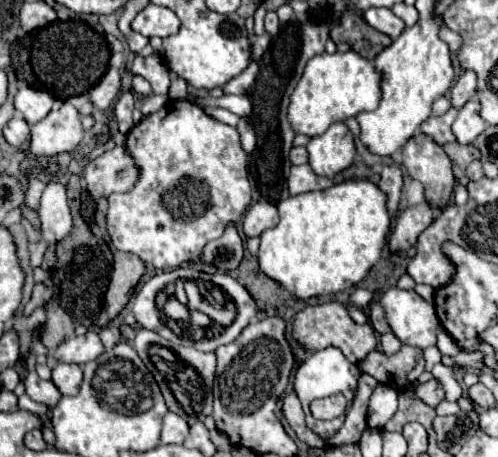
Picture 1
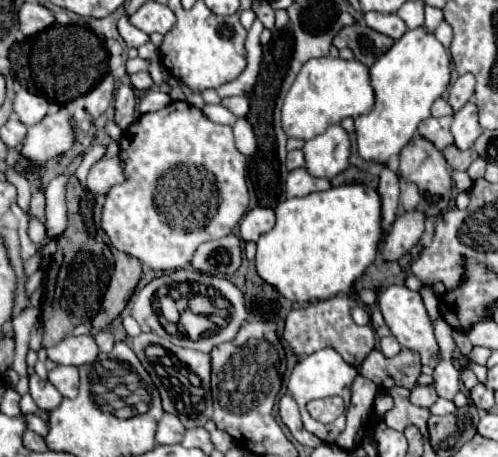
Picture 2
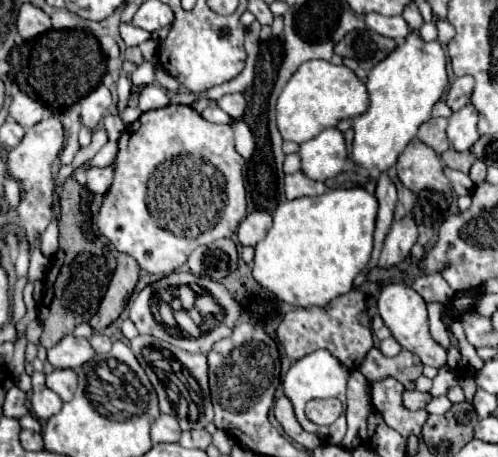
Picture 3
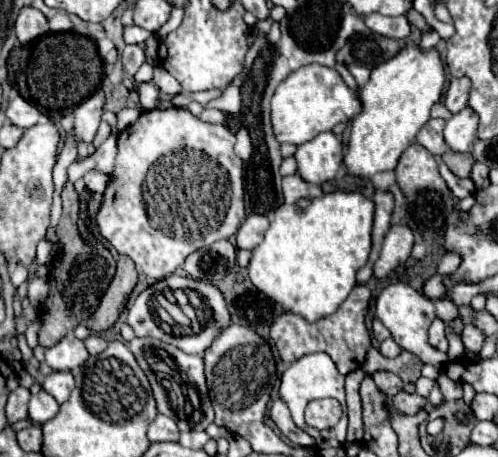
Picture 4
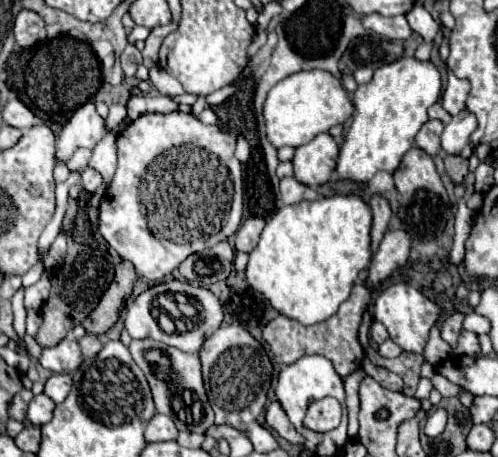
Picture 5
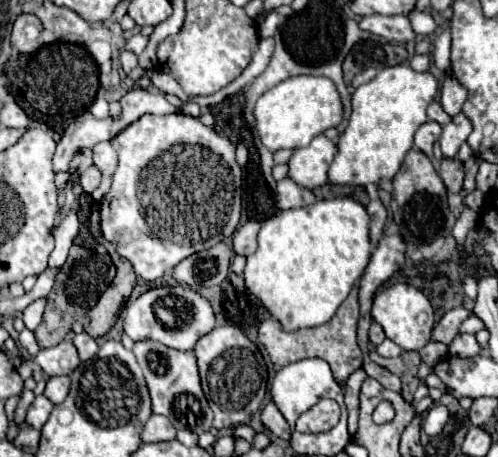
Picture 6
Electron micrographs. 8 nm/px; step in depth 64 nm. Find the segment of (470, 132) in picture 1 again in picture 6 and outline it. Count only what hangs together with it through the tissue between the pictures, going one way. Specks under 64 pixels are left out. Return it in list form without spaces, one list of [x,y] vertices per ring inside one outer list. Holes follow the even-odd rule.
[[[456,114],[452,122],[442,128],[442,134],[440,134],[440,146],[442,146],[444,158],[454,158],[460,144],[466,142],[470,132],[472,132],[470,120],[464,114]]]

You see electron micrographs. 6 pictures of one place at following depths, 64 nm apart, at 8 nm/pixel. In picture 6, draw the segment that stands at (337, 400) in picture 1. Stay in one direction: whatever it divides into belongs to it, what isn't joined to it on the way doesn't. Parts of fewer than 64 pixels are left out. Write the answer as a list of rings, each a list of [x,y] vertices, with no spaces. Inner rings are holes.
[[[322,400],[296,420],[296,430],[302,434],[326,432],[338,424],[338,418],[340,418],[340,406],[332,400]]]

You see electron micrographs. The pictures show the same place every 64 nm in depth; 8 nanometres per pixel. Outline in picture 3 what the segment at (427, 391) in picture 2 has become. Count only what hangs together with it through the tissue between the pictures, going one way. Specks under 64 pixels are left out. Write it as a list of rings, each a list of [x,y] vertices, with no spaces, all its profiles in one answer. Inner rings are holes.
[[[418,390],[404,392],[404,394],[402,394],[402,404],[404,404],[408,410],[420,410],[420,408],[424,408],[430,400],[432,400],[430,394],[424,394],[424,392],[418,392]]]

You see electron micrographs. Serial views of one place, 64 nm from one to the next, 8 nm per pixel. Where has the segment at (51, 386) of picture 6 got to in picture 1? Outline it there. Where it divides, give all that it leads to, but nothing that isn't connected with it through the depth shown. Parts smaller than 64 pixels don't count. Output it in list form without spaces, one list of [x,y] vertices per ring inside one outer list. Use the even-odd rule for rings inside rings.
[[[58,362],[52,368],[52,382],[64,396],[76,396],[82,384],[82,368],[78,364]]]

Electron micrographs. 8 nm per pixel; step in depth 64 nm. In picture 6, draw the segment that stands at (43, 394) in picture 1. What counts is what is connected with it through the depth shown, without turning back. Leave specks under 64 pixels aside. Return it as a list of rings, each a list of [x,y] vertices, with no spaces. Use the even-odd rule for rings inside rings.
[[[36,396],[36,400],[32,402],[32,406],[28,408],[26,424],[30,424],[32,428],[40,430],[40,428],[46,424],[46,420],[48,420],[52,408],[54,408],[54,404],[52,404],[46,396]]]

